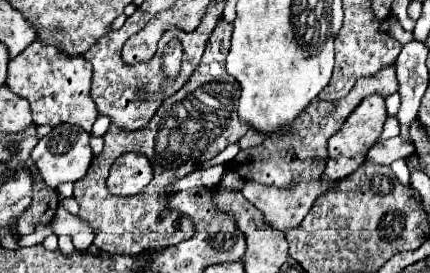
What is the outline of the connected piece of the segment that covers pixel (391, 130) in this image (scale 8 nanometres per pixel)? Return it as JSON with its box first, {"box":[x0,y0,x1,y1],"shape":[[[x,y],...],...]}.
{"box":[380,116,400,140],"shape":[[[388,116],[386,124],[384,124],[384,132],[380,136],[380,140],[386,140],[386,138],[392,138],[392,136],[398,136],[400,134],[400,122],[396,116]]]}

